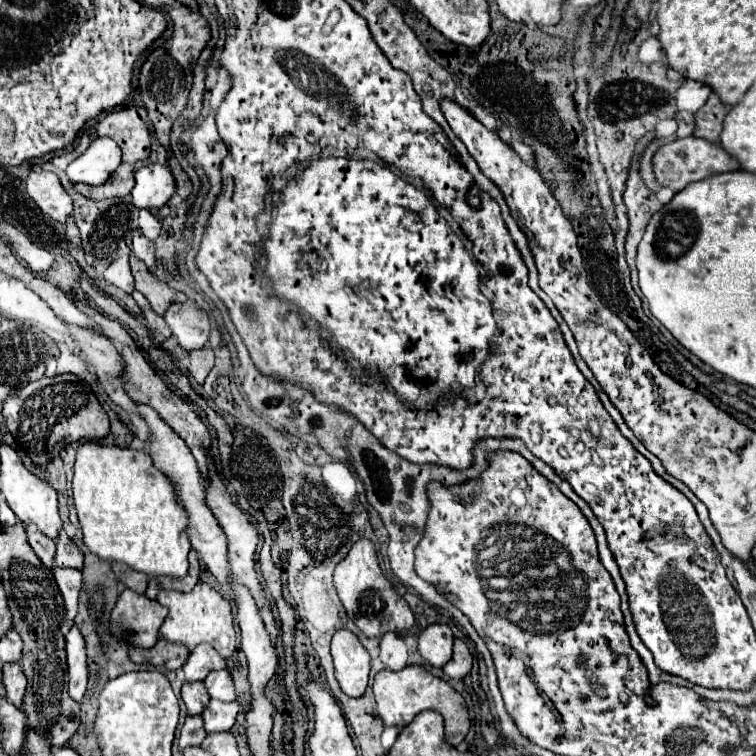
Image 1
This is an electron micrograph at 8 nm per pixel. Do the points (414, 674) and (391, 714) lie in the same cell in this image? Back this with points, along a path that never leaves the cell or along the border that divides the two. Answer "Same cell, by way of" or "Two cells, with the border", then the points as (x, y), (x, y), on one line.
Same cell, by way of (396, 694)

